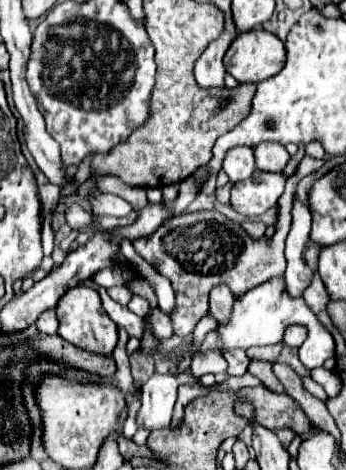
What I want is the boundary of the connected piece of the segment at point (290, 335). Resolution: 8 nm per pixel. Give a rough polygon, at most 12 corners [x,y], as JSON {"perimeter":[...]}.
{"perimeter":[[285,327],[283,343],[301,347],[307,339],[307,327]]}

